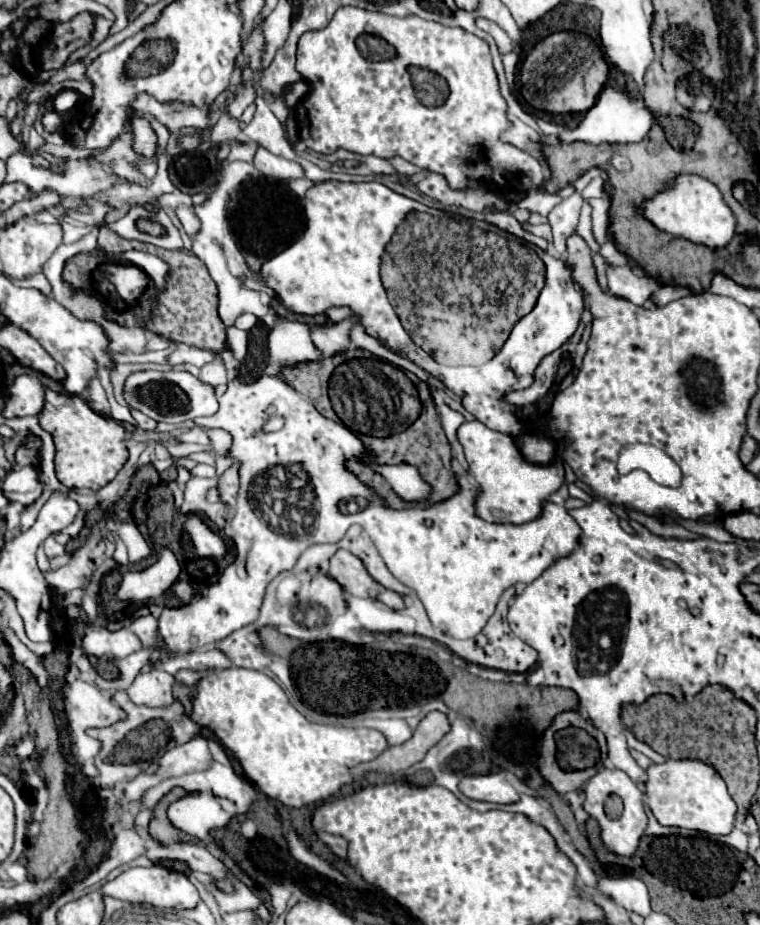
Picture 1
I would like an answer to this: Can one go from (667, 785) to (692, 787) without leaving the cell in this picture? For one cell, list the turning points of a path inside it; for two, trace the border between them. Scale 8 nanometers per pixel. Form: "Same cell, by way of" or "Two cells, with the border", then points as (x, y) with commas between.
Same cell, by way of (679, 795)

